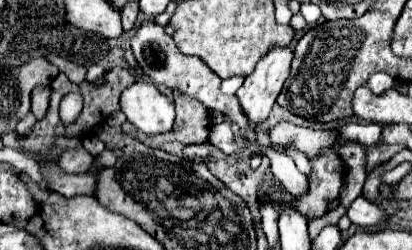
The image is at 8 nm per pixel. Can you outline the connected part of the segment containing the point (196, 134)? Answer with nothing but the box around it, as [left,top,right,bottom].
[133,92,211,148]

